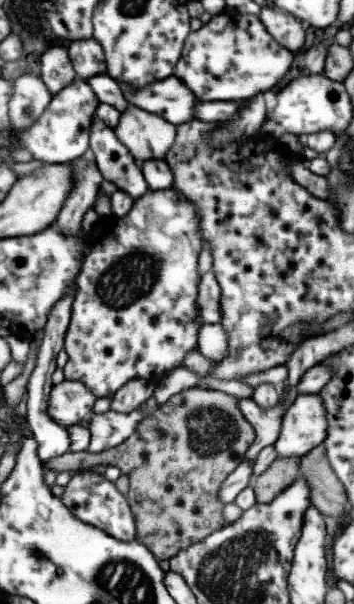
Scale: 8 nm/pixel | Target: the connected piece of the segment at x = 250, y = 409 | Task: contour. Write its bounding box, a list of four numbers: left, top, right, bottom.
[238,392,287,460]

